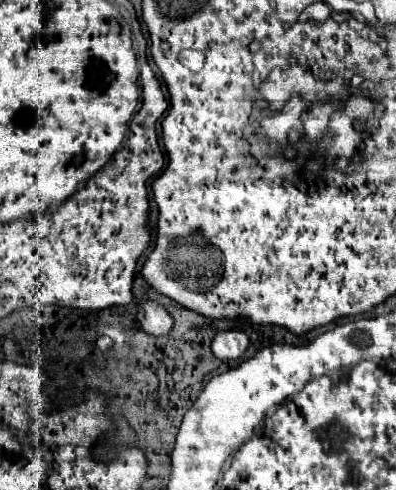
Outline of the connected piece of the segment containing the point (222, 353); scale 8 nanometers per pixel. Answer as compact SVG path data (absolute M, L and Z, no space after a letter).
M223 331L217 333L211 341L211 351L215 357L239 359L249 347L249 337L241 331Z

